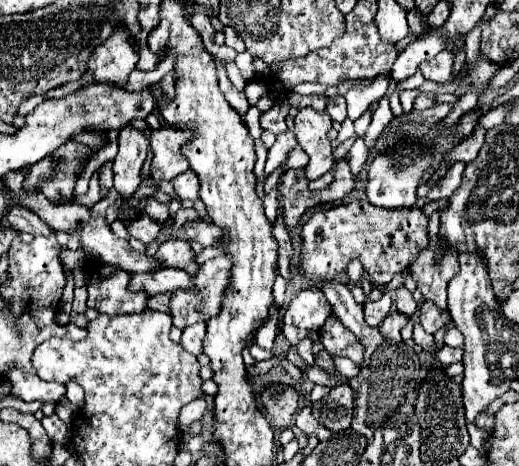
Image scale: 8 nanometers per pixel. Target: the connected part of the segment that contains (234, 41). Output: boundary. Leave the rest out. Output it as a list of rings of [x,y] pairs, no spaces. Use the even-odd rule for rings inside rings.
[[[224,26],[224,34],[226,34],[226,46],[230,46],[230,48],[234,48],[234,50],[244,50],[244,44],[242,44],[242,40],[240,40],[240,36],[234,32],[234,28],[230,28],[230,26]]]

